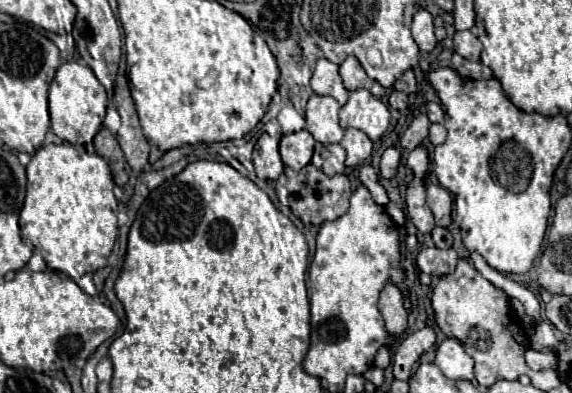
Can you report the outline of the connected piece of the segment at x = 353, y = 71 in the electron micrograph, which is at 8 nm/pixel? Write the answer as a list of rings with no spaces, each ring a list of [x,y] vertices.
[[[349,56],[341,66],[339,66],[339,72],[341,72],[341,78],[343,78],[343,84],[347,90],[357,90],[357,88],[365,88],[369,90],[373,96],[381,98],[385,94],[389,94],[389,90],[385,90],[381,84],[377,84],[377,80],[369,78],[365,74],[365,70],[361,68],[359,60],[355,56]]]

